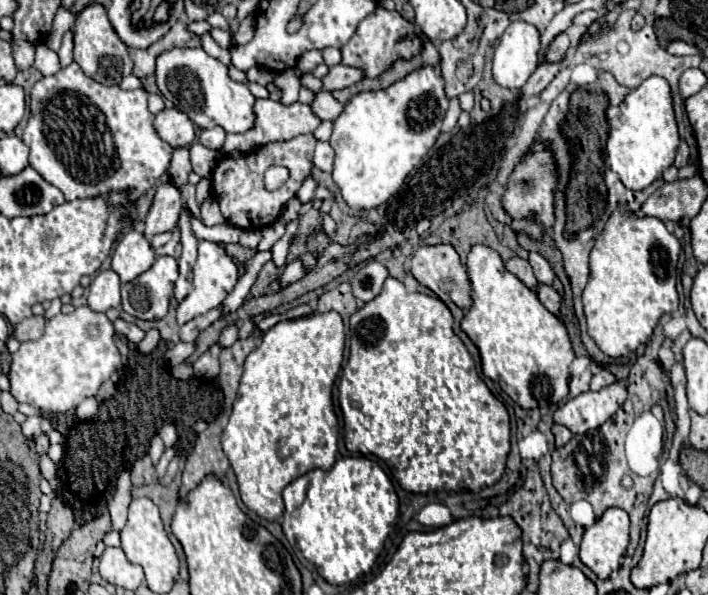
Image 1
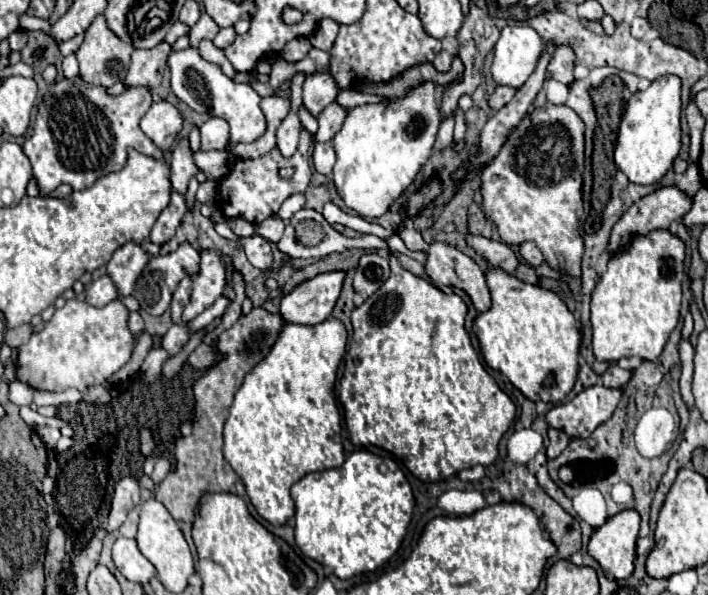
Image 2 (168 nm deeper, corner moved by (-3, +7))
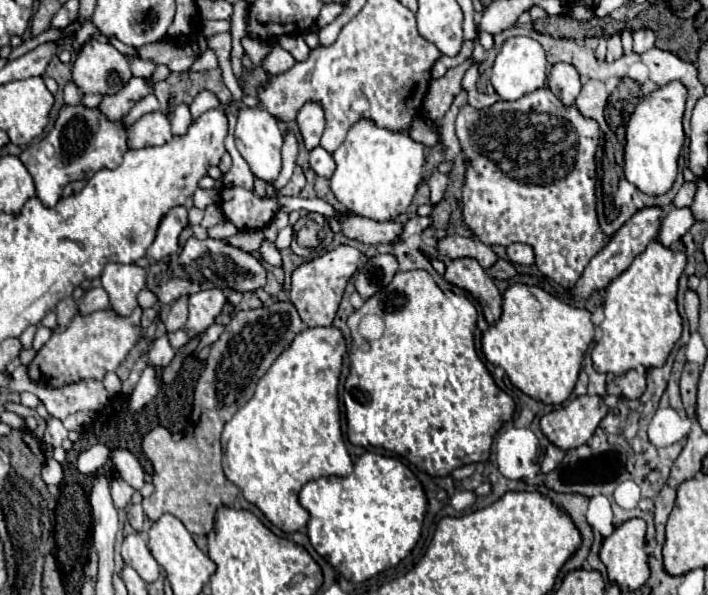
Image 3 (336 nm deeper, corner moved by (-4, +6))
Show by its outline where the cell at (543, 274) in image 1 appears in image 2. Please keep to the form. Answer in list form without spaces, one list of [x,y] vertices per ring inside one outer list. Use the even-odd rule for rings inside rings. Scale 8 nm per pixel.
[[[531,241],[519,245],[519,255],[521,255],[529,265],[533,265],[533,267],[537,267],[537,265],[543,263],[543,255],[541,255],[541,251],[539,251],[537,245],[533,245]]]

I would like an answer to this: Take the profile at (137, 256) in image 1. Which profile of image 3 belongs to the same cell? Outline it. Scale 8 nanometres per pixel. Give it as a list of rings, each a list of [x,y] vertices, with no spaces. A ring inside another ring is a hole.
[[[110,262],[100,280],[110,296],[112,310],[118,316],[128,316],[138,306],[136,294],[146,286],[146,270],[138,264]]]

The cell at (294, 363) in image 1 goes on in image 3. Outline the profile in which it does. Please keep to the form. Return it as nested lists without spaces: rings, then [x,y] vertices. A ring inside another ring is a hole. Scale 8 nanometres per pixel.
[[[326,326],[326,328],[306,328],[302,332],[296,334],[296,338],[292,340],[292,344],[276,358],[276,362],[270,366],[270,370],[260,378],[256,390],[254,390],[254,396],[246,402],[246,406],[242,406],[226,424],[224,424],[224,432],[222,432],[222,454],[224,454],[224,460],[222,460],[222,468],[224,468],[224,474],[230,482],[234,482],[244,498],[252,504],[256,504],[262,514],[274,524],[278,526],[282,532],[290,534],[290,532],[298,532],[302,530],[302,526],[306,526],[308,522],[308,512],[298,504],[298,492],[300,488],[310,482],[310,480],[316,480],[316,478],[322,478],[322,476],[346,476],[352,472],[352,460],[350,460],[350,454],[346,450],[346,444],[344,444],[344,438],[342,438],[342,428],[340,428],[340,408],[338,408],[338,378],[340,378],[340,370],[342,370],[342,362],[344,352],[346,352],[346,340],[344,340],[344,334],[336,328],[336,326]]]

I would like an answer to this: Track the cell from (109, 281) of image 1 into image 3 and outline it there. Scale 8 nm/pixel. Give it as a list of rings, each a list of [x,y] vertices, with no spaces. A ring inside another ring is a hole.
[[[94,286],[90,288],[86,294],[84,294],[84,300],[82,300],[82,306],[78,306],[80,312],[84,314],[90,314],[90,312],[96,312],[96,310],[106,310],[110,308],[110,300],[108,300],[108,294],[102,286]]]

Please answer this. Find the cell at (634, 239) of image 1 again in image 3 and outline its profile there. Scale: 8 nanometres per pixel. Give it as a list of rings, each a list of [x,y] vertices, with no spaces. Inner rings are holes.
[[[652,240],[648,248],[634,258],[630,268],[614,278],[606,288],[602,338],[592,350],[592,362],[598,372],[612,372],[622,376],[624,372],[644,366],[664,366],[670,350],[680,338],[682,318],[676,310],[678,278],[686,268],[686,254],[662,246]]]

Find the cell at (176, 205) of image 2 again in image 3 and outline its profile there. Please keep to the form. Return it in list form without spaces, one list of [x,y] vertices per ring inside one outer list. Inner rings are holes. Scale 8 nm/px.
[[[184,206],[172,208],[160,222],[156,230],[156,238],[150,244],[146,256],[150,260],[160,260],[164,256],[174,254],[179,250],[179,236],[182,228],[188,226],[188,210]]]

